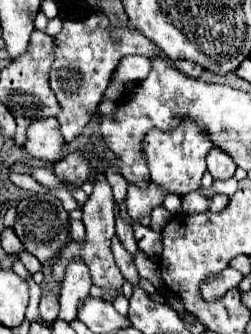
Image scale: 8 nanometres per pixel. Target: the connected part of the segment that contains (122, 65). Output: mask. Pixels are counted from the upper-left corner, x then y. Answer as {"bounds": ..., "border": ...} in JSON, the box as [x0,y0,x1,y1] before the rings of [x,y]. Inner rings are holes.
{"bounds":[106,55,150,101],"border":[[[142,55],[122,57],[114,75],[110,77],[110,87],[106,89],[106,97],[112,101],[118,101],[118,97],[114,97],[114,91],[122,91],[122,87],[126,87],[132,81],[146,79],[148,73],[150,73],[150,59]]]}

